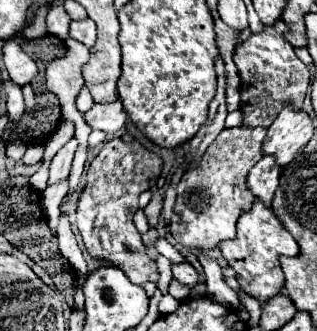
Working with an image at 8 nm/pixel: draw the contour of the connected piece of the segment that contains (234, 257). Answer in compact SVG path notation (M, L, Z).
M254 201L252 211L242 213L238 219L236 239L222 241L220 251L222 251L224 259L228 261L228 265L234 269L240 289L246 295L258 299L260 303L266 303L270 297L282 293L282 289L284 289L284 273L280 269L278 257L280 255L296 257L300 253L300 247L294 241L294 237L282 227L278 217L272 215L272 209L264 207L264 203Z

